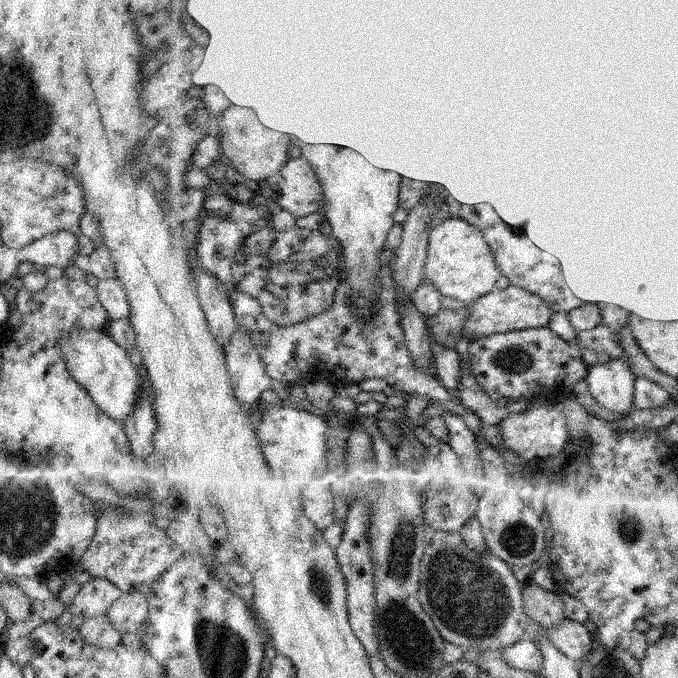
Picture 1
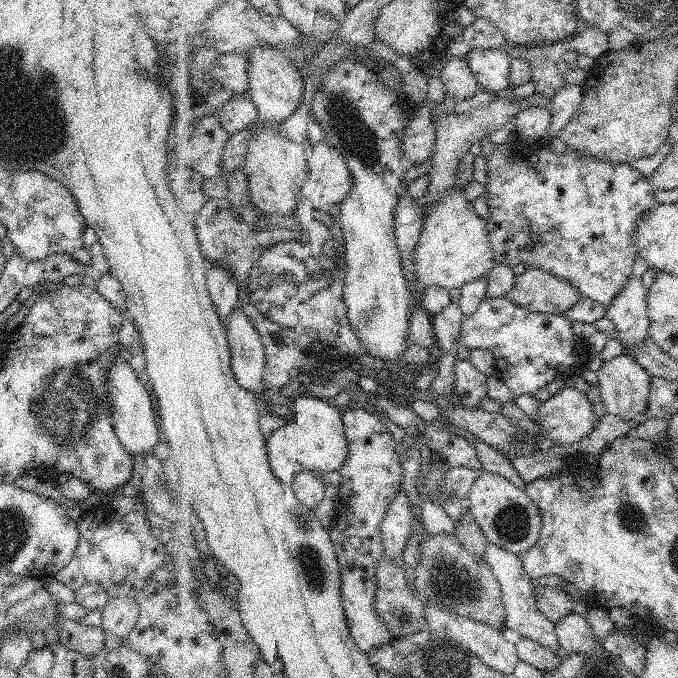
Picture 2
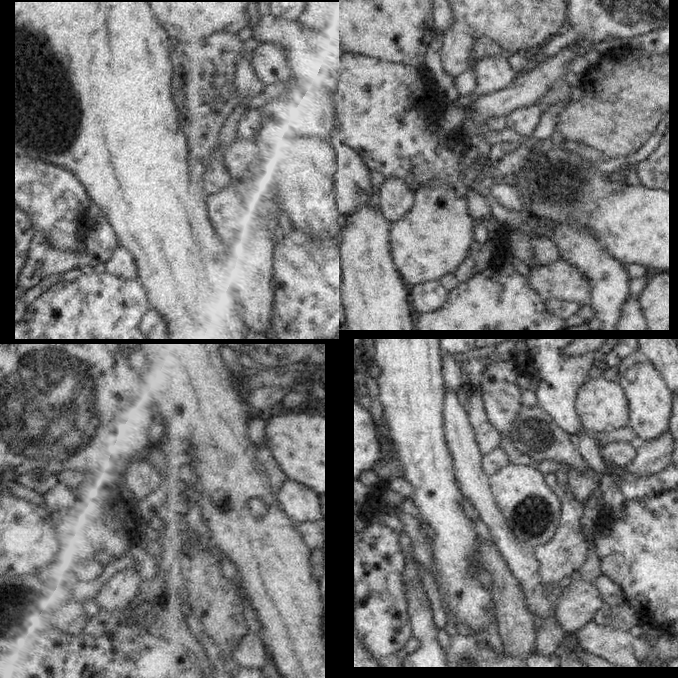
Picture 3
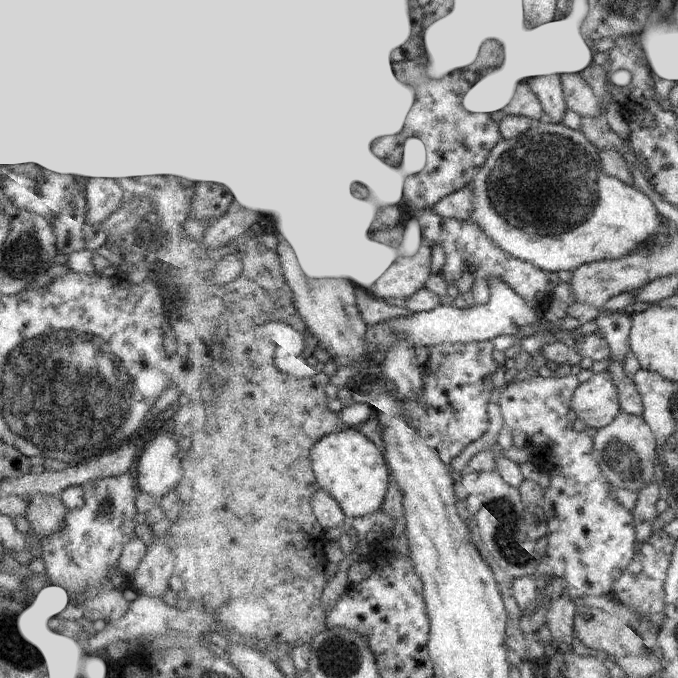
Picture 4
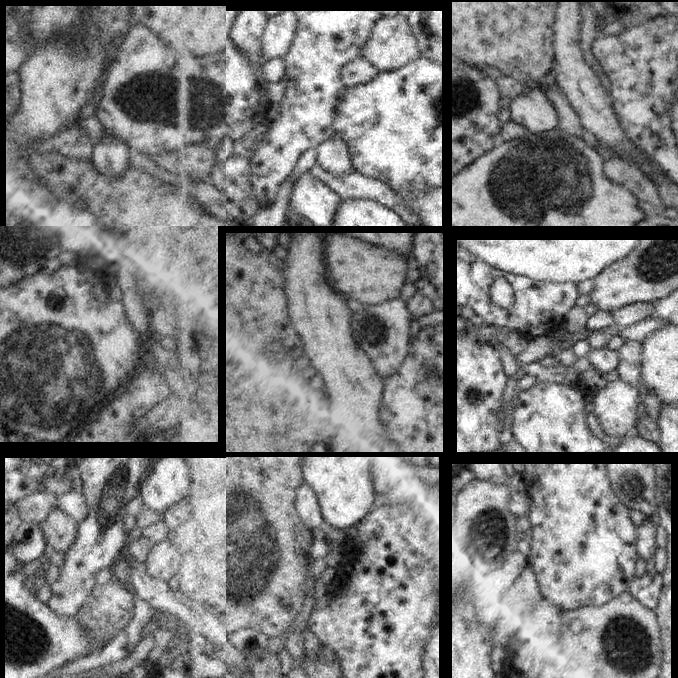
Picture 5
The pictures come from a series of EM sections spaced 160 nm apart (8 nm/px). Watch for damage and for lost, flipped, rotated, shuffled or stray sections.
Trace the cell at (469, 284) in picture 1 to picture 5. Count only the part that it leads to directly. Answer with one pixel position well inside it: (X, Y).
(369, 273)

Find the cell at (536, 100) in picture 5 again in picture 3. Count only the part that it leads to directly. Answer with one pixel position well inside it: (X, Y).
(494, 75)

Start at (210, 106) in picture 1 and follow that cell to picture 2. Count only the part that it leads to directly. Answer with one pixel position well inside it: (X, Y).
(240, 114)

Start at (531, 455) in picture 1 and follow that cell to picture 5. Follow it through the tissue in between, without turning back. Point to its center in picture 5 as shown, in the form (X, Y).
(616, 407)

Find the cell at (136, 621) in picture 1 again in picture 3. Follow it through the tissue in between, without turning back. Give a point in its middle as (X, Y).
(121, 589)

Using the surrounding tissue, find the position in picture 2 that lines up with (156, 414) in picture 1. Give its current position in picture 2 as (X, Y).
(162, 427)

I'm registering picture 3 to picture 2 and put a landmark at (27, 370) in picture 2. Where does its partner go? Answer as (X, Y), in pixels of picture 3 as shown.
(10, 369)

